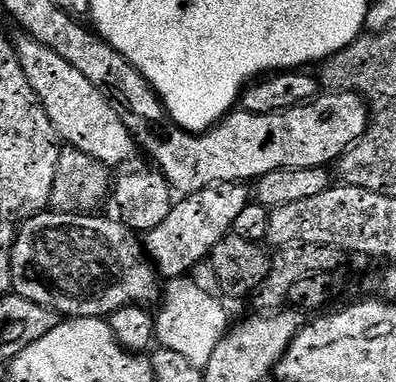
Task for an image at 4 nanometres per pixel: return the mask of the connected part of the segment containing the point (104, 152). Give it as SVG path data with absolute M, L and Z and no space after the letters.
M29 39L17 42L16 52L20 67L24 67L24 75L28 75L28 83L32 83L32 91L36 91L48 119L52 119L52 127L56 127L59 138L69 148L84 151L84 155L92 155L92 159L108 167L130 163L125 161L132 160L136 154L134 136L128 127L124 127L112 103L108 103L108 99L104 99L104 95L100 95L100 91L72 67L72 63L60 59L60 55L44 47L44 43Z

